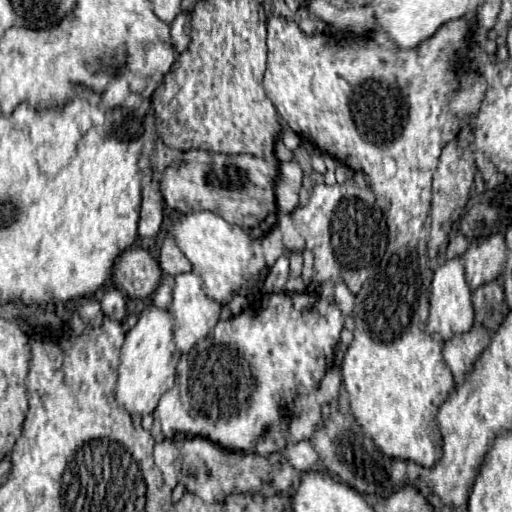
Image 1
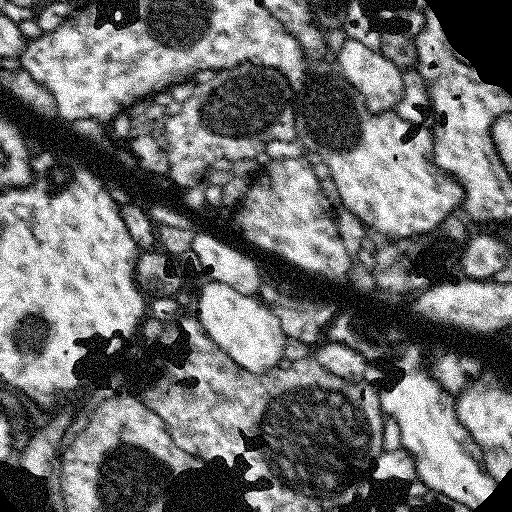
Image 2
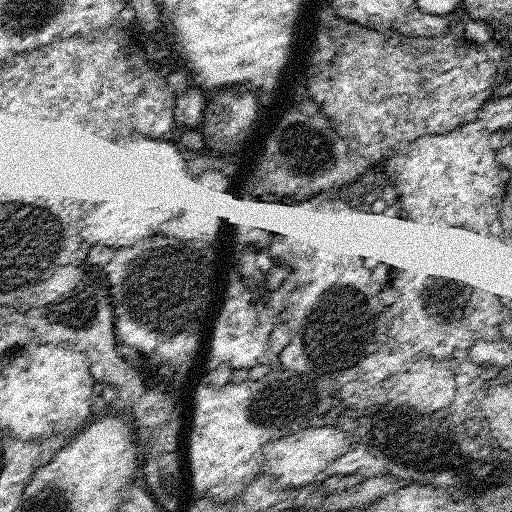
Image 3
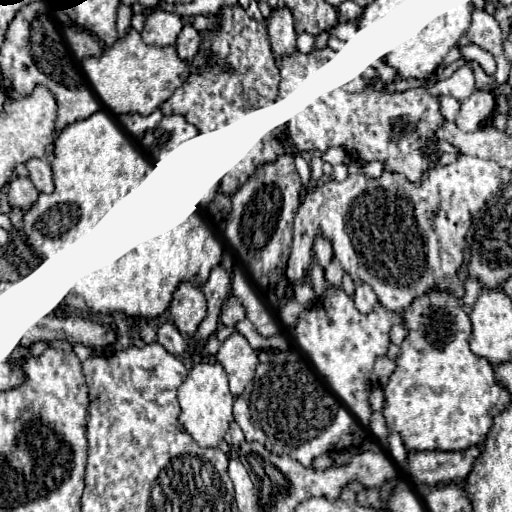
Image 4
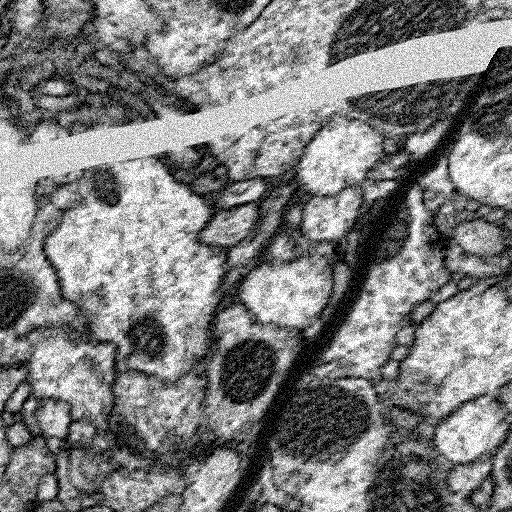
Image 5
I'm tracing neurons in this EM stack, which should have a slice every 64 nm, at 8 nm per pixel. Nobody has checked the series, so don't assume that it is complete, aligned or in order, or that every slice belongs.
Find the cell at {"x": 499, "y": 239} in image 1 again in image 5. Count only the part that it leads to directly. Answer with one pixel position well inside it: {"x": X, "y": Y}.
{"x": 464, "y": 478}

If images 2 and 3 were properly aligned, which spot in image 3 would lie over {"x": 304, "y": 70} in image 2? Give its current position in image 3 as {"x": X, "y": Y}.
{"x": 339, "y": 391}

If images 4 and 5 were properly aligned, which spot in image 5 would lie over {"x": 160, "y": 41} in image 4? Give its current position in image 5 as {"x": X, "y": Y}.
{"x": 59, "y": 410}

